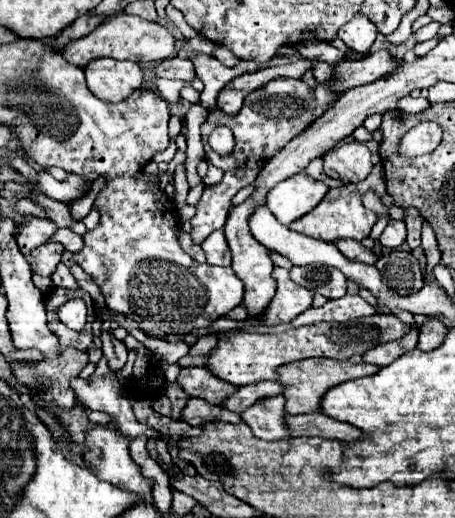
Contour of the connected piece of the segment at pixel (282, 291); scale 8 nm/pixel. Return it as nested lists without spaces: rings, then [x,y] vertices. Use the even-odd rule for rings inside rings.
[[[274,268],[272,278],[276,280],[276,294],[270,300],[268,308],[258,318],[248,318],[250,324],[260,326],[276,326],[276,324],[288,324],[298,314],[308,310],[312,306],[314,294],[310,290],[304,290],[302,286],[296,286],[288,274],[288,270]]]

